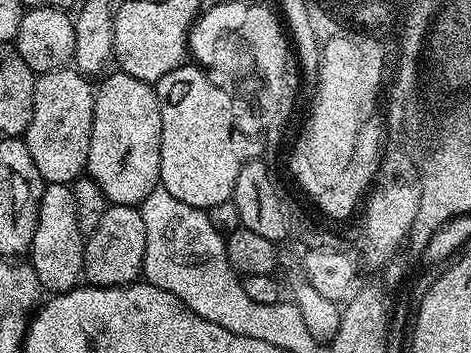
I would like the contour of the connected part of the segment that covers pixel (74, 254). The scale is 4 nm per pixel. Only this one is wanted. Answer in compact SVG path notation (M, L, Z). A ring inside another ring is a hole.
M51 182L41 193L35 236L29 246L28 257L35 268L35 276L39 276L42 291L50 295L66 294L82 281L85 268L85 238L79 228L79 220L75 220L72 185Z

